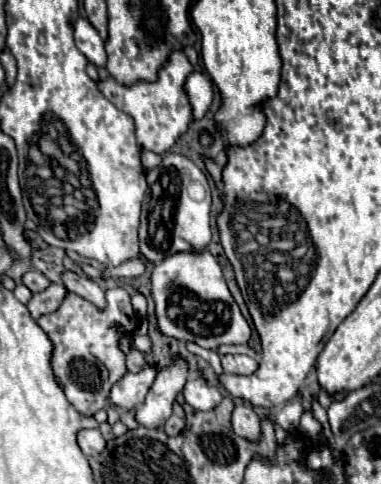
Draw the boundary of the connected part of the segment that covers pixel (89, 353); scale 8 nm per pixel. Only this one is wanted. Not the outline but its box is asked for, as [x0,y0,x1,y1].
[37,290,137,416]

